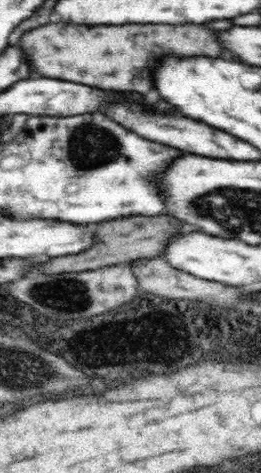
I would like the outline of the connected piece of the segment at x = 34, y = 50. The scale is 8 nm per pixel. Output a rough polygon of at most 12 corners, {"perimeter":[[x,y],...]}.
{"perimeter":[[50,23],[22,35],[32,73],[152,89],[148,59],[222,55],[202,25]]}

